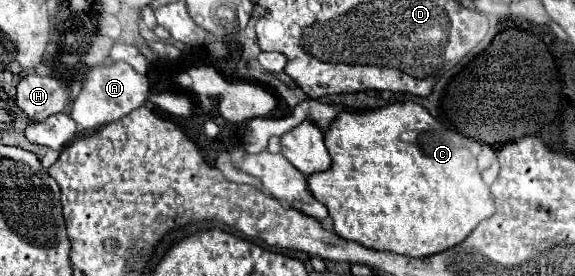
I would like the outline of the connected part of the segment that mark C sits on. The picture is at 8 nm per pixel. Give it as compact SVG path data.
M395 102L395 104L387 104L381 108L365 108L365 110L343 110L323 132L325 138L325 146L329 150L331 156L331 168L325 172L315 172L307 178L307 186L309 192L315 196L315 200L319 200L321 204L327 206L329 216L333 220L333 230L345 238L345 240L353 240L359 242L367 248L373 250L389 250L389 252L397 252L397 254L405 254L405 256L413 256L413 258L421 258L421 256L431 256L435 252L441 252L443 248L451 248L455 244L459 244L481 220L489 218L495 212L495 204L491 198L489 188L483 184L481 174L477 170L477 160L475 156L469 152L469 148L463 144L461 134L447 130L439 120L435 120L421 104L417 102Z

